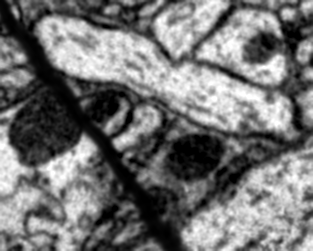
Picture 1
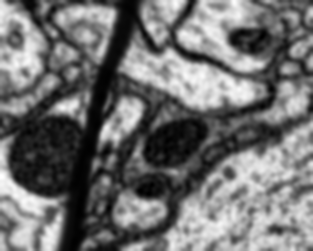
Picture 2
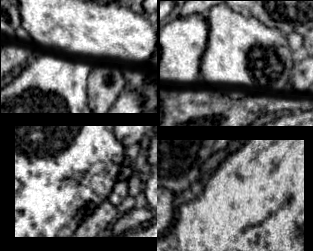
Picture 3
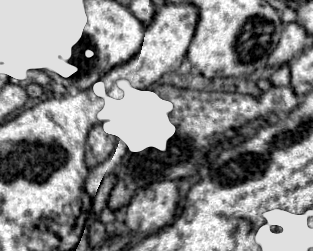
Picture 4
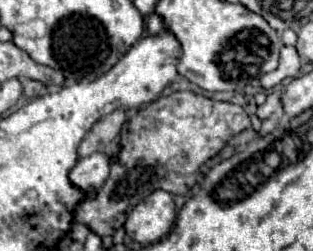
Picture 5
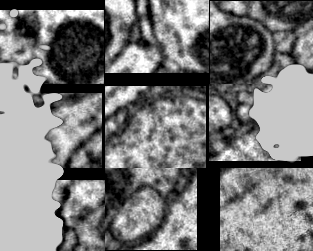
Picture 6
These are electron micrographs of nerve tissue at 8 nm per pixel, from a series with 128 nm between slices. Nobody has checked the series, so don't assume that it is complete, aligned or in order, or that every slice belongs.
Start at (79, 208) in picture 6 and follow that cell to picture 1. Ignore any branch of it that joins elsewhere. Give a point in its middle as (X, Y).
(147, 118)

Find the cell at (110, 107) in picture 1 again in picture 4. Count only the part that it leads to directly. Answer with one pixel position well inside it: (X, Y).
(101, 144)

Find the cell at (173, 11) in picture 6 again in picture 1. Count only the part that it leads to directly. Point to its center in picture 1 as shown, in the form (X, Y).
(251, 41)

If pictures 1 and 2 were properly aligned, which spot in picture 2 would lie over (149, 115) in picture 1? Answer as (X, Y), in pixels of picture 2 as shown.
(144, 100)

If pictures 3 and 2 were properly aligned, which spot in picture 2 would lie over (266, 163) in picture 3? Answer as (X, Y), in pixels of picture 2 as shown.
(263, 168)

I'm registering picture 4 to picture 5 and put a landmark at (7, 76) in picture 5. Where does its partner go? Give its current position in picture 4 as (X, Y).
(3, 88)

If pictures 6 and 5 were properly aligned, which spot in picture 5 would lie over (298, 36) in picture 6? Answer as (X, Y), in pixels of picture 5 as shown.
(297, 36)

